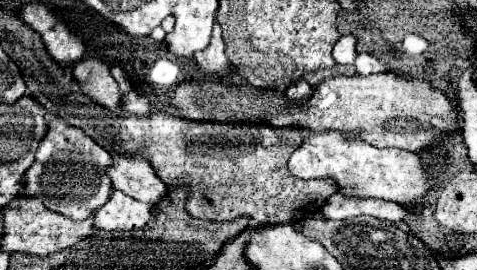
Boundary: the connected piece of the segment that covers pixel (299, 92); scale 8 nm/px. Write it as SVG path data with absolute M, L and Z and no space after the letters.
M299 78L293 86L289 86L287 90L285 90L285 96L291 100L291 102L301 102L301 104L305 104L307 102L307 98L309 98L309 94L311 94L311 86L303 80L303 78Z

